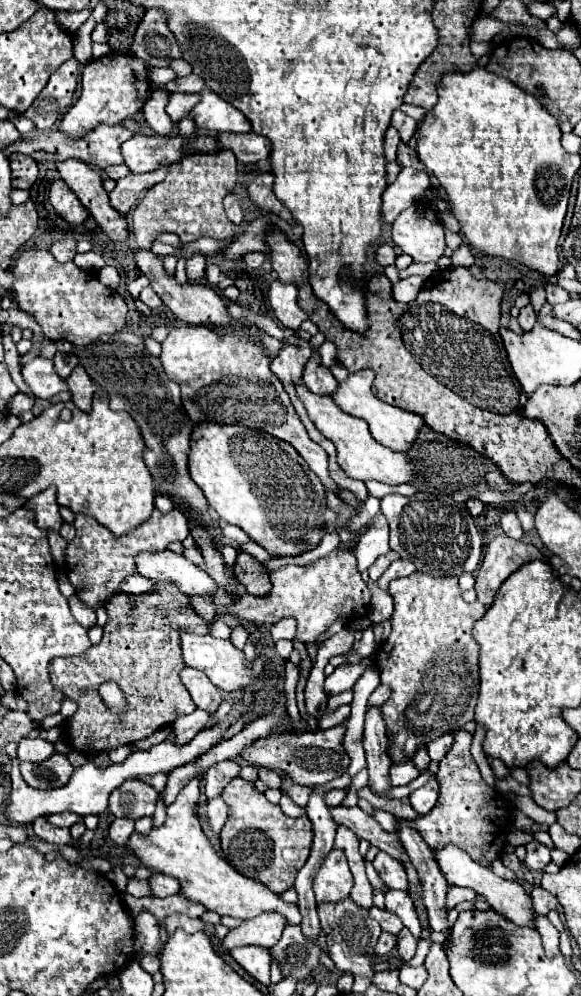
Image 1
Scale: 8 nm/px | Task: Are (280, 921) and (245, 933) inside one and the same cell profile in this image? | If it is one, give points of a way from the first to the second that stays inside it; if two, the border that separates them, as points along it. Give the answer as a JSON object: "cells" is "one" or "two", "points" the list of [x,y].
{"cells":"one","points":[[262,928]]}

